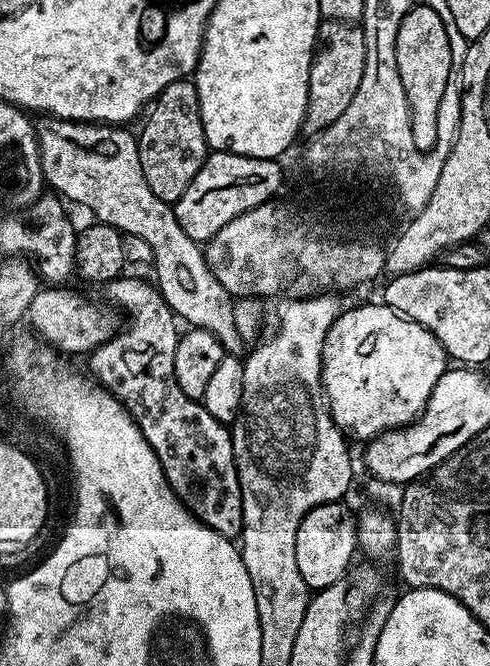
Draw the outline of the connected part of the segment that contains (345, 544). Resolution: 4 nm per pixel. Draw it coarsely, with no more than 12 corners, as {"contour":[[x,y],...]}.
{"contour":[[323,504],[298,526],[310,590],[334,586],[357,555],[356,516]]}

